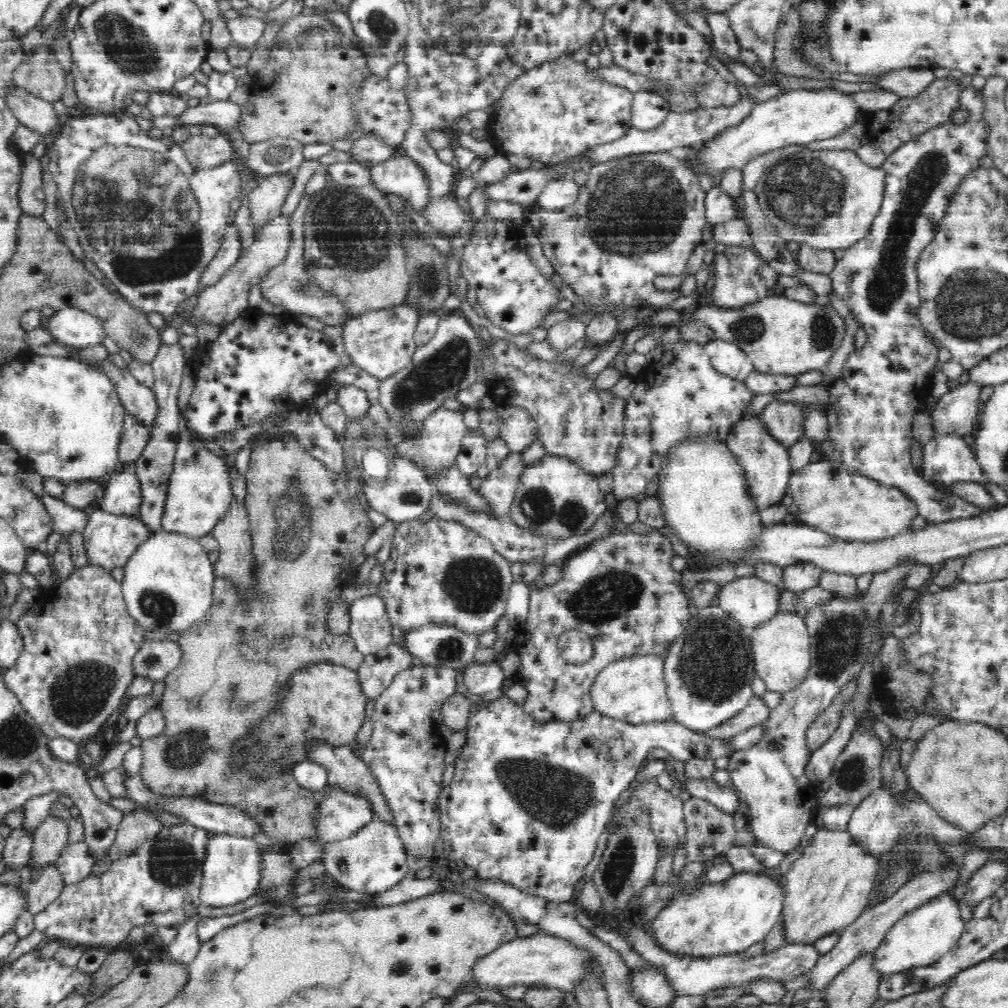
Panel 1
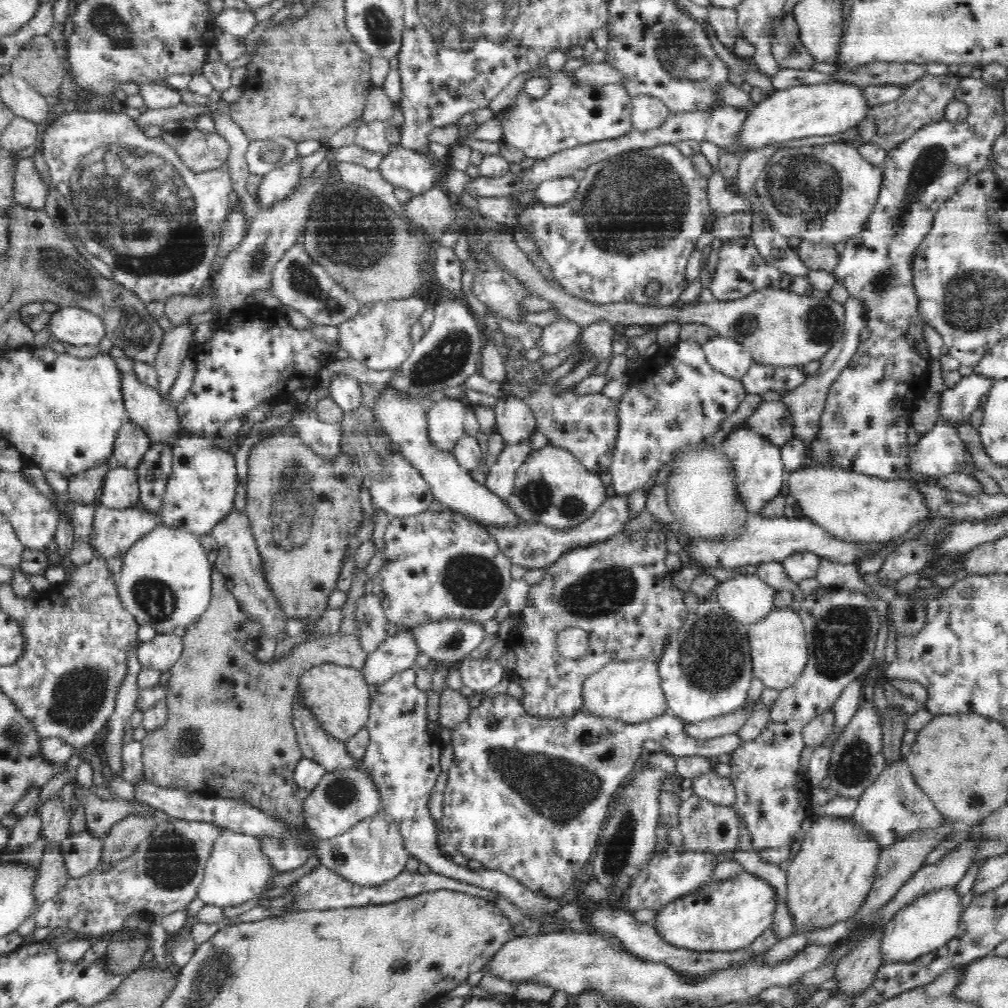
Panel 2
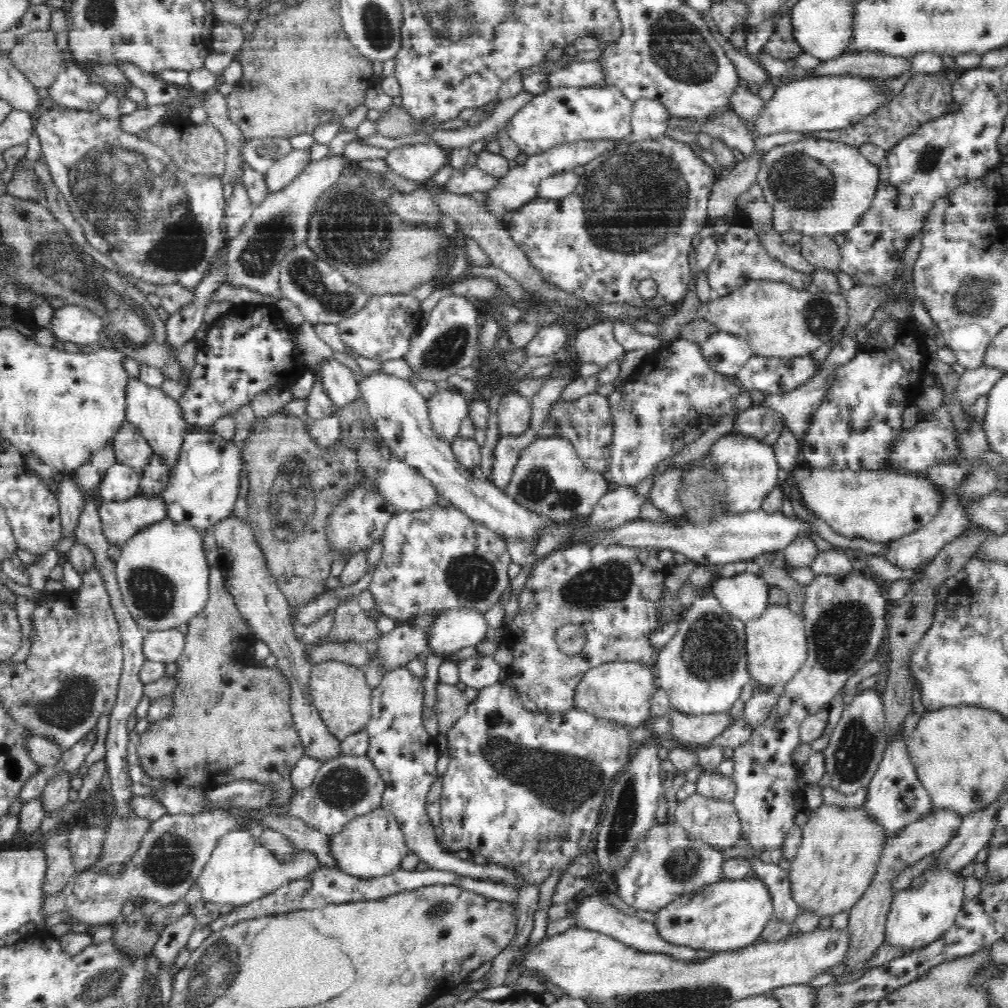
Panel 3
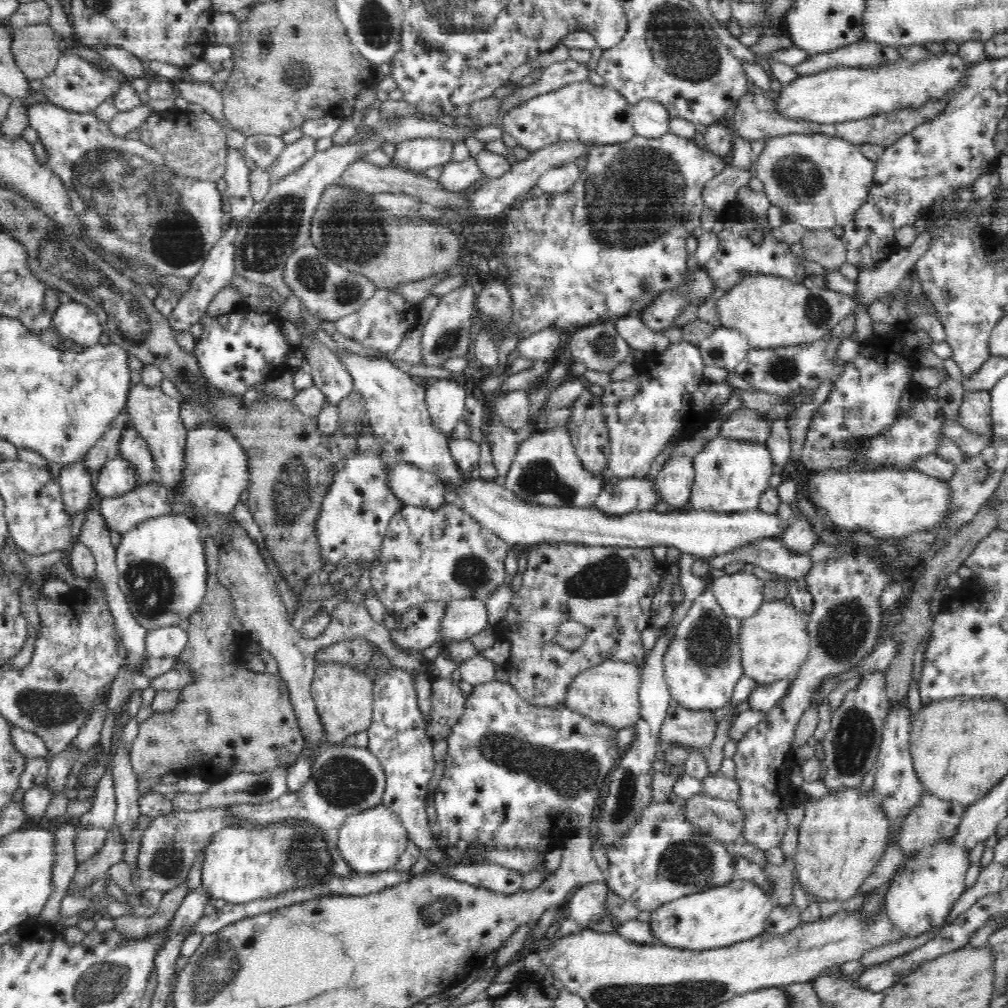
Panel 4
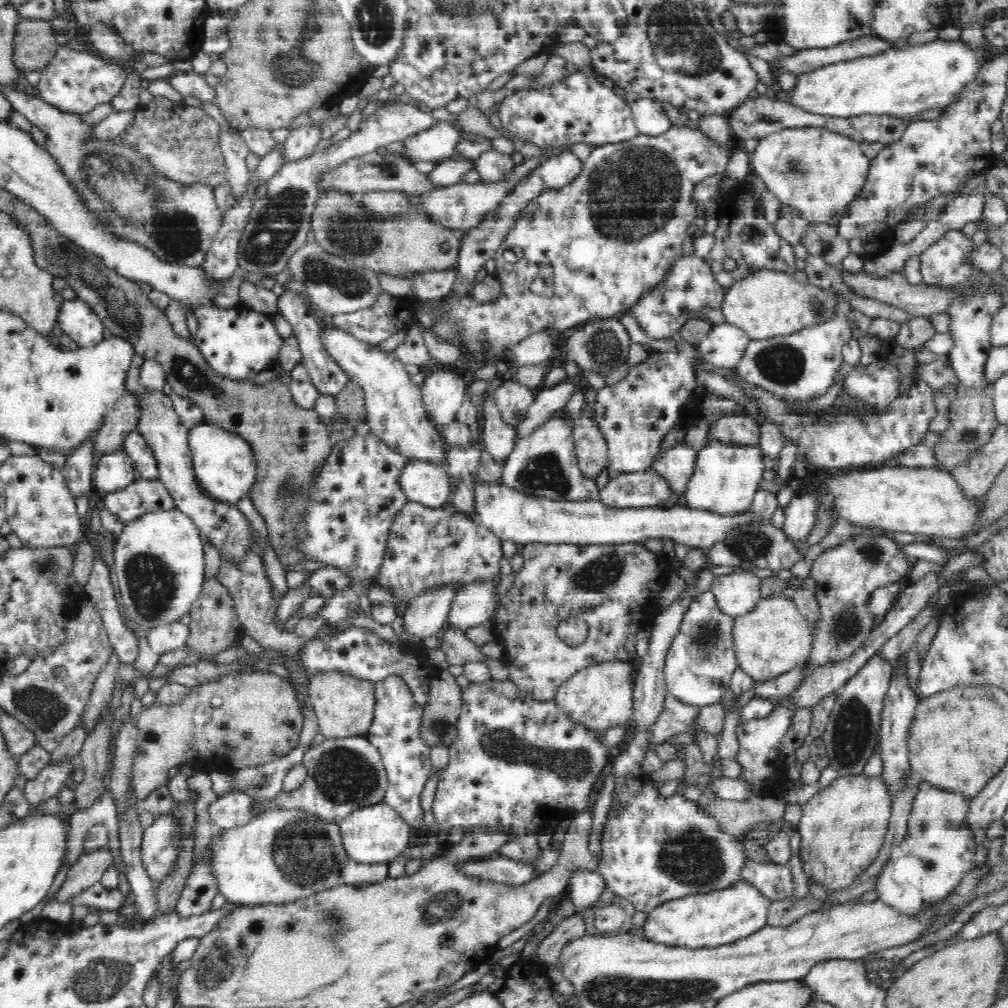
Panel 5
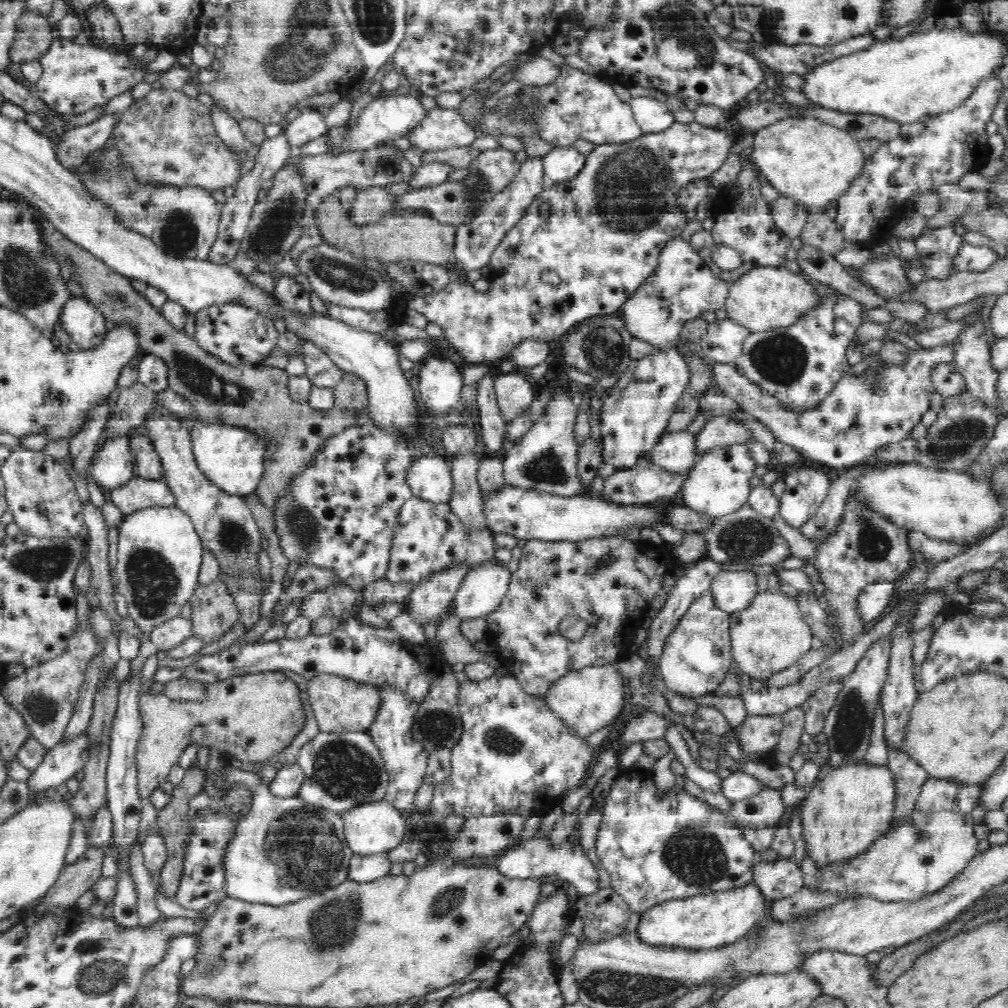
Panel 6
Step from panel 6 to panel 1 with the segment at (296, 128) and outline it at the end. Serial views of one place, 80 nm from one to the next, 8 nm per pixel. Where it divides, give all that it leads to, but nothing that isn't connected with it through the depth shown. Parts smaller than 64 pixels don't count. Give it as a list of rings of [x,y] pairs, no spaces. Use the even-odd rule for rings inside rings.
[[[297,169],[290,173],[265,177],[254,186],[249,188],[249,194],[245,196],[254,241],[259,239],[261,232],[275,219],[280,217],[280,210],[286,200],[286,186],[288,178],[295,176]]]

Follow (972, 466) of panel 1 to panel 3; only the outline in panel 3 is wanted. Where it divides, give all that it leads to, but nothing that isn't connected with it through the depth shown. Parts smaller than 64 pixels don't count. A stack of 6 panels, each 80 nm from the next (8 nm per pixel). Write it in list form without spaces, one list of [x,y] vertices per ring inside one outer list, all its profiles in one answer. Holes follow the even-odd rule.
[[[942,405],[931,414],[928,421],[919,420],[912,430],[904,430],[901,439],[897,442],[891,462],[900,471],[906,471],[907,474],[917,478],[926,478],[932,468],[956,465],[960,460],[964,460],[964,454],[958,442],[956,425],[952,422],[950,412]]]

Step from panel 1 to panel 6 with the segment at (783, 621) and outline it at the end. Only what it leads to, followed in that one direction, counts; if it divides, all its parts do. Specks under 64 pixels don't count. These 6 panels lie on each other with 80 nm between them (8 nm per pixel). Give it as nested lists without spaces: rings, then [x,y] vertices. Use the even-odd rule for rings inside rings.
[[[782,592],[759,593],[758,598],[749,606],[748,609],[740,613],[731,615],[730,618],[731,646],[733,647],[733,657],[735,664],[744,673],[756,680],[766,680],[773,677],[776,673],[781,673],[796,661],[800,660],[805,654],[811,652],[815,645],[814,631],[806,625],[802,614],[798,610],[796,598],[786,597]]]

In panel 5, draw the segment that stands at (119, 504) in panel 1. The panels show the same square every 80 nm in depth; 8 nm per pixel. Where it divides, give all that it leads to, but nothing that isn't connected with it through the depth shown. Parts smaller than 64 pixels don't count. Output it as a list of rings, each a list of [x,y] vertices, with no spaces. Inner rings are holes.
[[[120,449],[97,462],[93,486],[102,492],[117,493],[126,490],[138,479],[132,461]]]

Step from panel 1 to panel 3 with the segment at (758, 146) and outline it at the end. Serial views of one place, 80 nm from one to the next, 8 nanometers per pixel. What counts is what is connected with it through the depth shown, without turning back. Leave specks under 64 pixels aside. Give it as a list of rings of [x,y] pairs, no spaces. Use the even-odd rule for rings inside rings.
[[[811,76],[809,78],[798,78],[790,80],[784,85],[776,88],[774,96],[762,104],[758,114],[754,116],[747,128],[746,137],[752,140],[764,140],[774,134],[803,134],[809,136],[819,132],[834,132],[844,130],[858,124],[862,119],[872,114],[885,100],[890,98],[882,95],[877,86],[879,82],[866,81],[856,77],[830,77],[830,76]]]

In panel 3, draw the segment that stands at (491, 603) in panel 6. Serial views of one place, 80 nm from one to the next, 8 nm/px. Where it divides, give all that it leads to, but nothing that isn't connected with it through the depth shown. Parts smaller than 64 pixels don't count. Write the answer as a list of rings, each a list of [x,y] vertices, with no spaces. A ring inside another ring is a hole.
[[[454,609],[435,618],[424,637],[431,654],[448,660],[465,648],[478,646],[486,638],[488,626],[485,616],[468,609]]]

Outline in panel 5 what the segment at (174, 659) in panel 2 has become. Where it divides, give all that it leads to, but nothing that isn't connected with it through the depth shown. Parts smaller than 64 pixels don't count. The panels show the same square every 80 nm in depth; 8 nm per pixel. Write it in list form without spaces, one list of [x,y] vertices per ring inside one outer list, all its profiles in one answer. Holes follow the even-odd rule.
[[[180,622],[156,626],[146,632],[146,640],[158,656],[186,647],[189,636],[189,628]]]

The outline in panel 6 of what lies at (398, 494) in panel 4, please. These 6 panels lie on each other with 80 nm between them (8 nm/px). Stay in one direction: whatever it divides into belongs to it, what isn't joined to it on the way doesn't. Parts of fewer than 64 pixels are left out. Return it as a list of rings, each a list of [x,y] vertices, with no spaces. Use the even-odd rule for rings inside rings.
[[[429,454],[416,458],[406,472],[406,483],[412,496],[430,503],[448,503],[453,479],[444,454]]]

